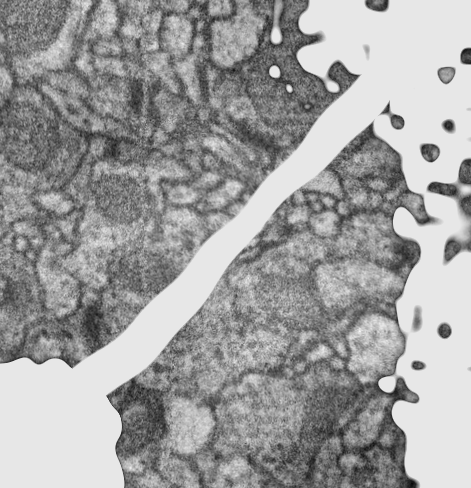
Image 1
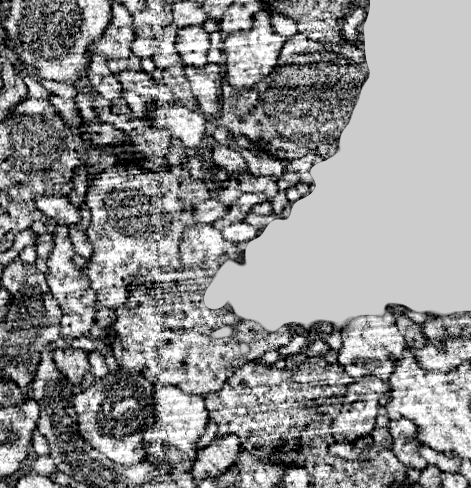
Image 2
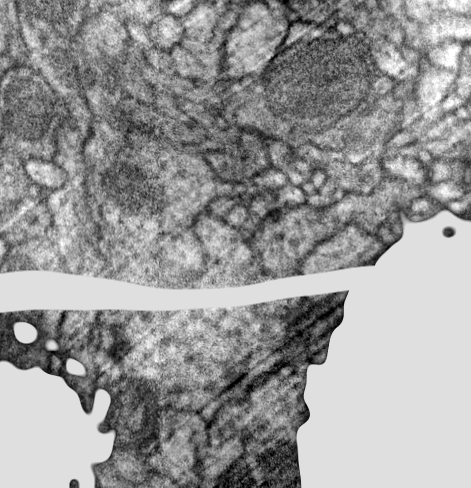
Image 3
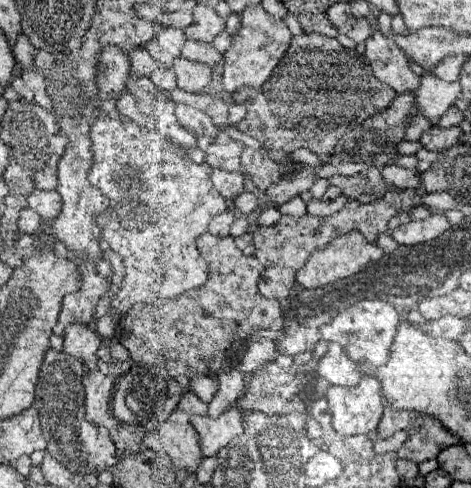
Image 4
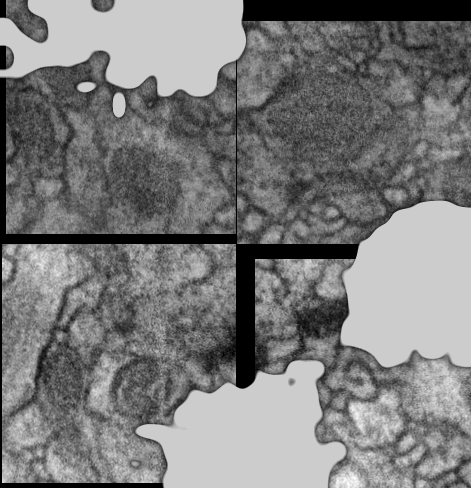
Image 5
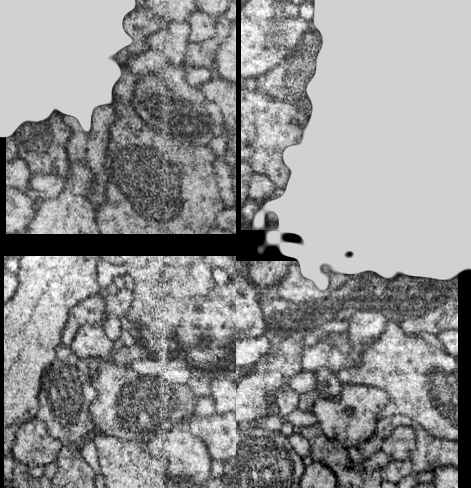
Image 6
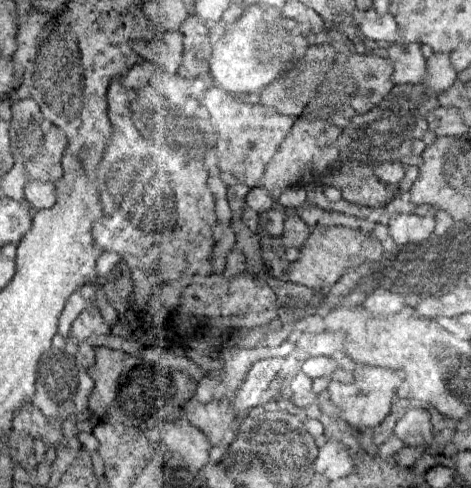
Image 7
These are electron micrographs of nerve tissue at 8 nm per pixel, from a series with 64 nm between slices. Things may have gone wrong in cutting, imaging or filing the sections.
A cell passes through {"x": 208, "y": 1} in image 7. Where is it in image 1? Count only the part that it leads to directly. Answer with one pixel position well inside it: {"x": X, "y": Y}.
{"x": 177, "y": 32}

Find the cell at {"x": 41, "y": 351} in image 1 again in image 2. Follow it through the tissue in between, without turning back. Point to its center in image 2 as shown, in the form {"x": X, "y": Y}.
{"x": 75, "y": 364}

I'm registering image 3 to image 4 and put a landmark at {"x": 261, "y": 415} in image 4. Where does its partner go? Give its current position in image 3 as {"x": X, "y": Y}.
{"x": 262, "y": 431}

